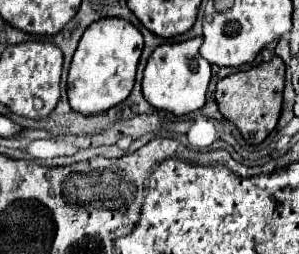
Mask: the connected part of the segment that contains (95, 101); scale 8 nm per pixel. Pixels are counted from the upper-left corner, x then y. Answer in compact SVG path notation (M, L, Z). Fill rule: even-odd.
M105 17L89 25L77 45L67 77L67 93L71 107L79 113L101 113L127 99L133 89L137 63L143 51L141 31L119 17Z

